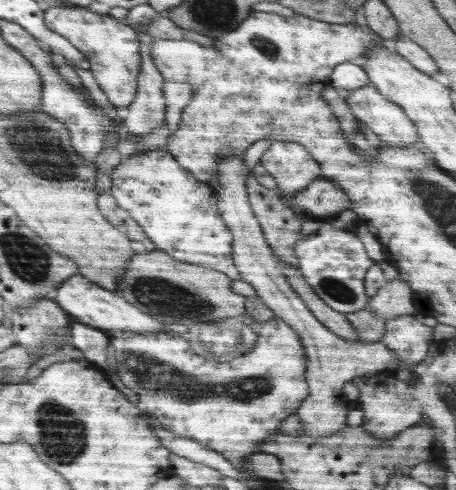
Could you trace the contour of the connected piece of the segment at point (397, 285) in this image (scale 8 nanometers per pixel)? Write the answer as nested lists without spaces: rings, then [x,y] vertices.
[[[400,269],[398,270],[397,277],[388,280],[368,303],[368,307],[372,308],[384,323],[400,315],[415,314],[418,311],[413,291],[410,291],[409,283],[403,278]]]

